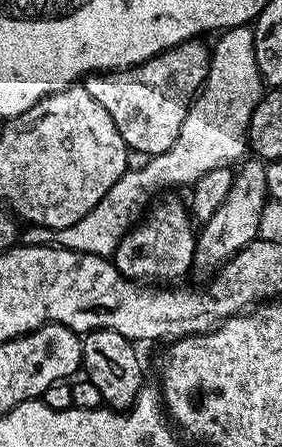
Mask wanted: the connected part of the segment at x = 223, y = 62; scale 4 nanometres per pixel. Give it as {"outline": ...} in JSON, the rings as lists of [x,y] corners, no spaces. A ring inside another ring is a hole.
{"outline":[[[239,25],[223,30],[216,39],[216,46],[213,44],[210,49],[212,58],[204,87],[188,108],[182,131],[178,131],[178,139],[174,139],[174,147],[162,155],[147,158],[141,169],[129,168],[122,179],[118,179],[118,183],[106,191],[99,203],[86,211],[82,219],[78,219],[78,223],[65,229],[28,225],[22,233],[27,244],[58,245],[61,249],[111,258],[118,243],[140,220],[153,198],[165,191],[176,191],[179,185],[191,187],[211,169],[235,166],[245,156],[243,153],[249,152],[250,119],[254,115],[254,107],[258,107],[266,92],[258,71],[258,59],[254,55],[254,32],[248,25]]]}

